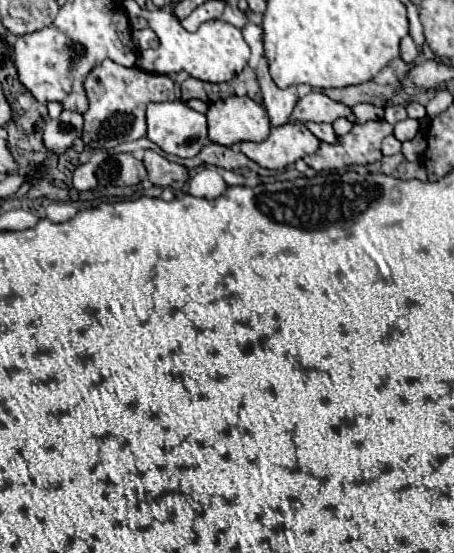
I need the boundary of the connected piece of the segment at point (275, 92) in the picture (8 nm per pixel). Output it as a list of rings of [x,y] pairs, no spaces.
[[[266,57],[260,59],[260,63],[256,67],[256,75],[258,75],[258,83],[260,83],[260,89],[262,89],[262,97],[264,97],[264,107],[270,115],[272,125],[288,123],[288,117],[290,117],[290,113],[292,113],[292,109],[298,101],[296,87],[288,87],[288,89],[276,87],[276,83],[270,77]]]

